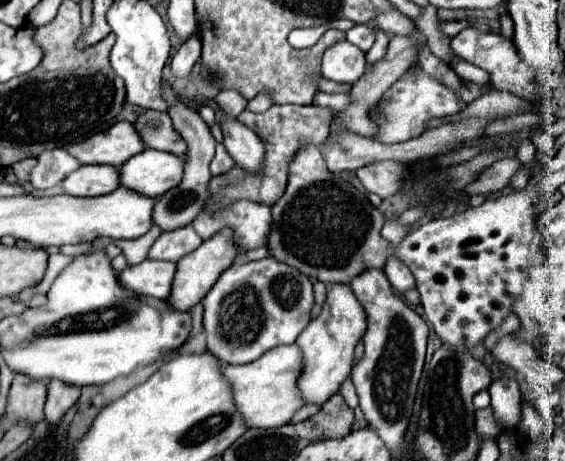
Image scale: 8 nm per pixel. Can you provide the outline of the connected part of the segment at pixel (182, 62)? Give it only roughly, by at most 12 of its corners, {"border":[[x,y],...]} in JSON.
{"border":[[193,35],[173,57],[173,75],[187,77],[199,57]]}

